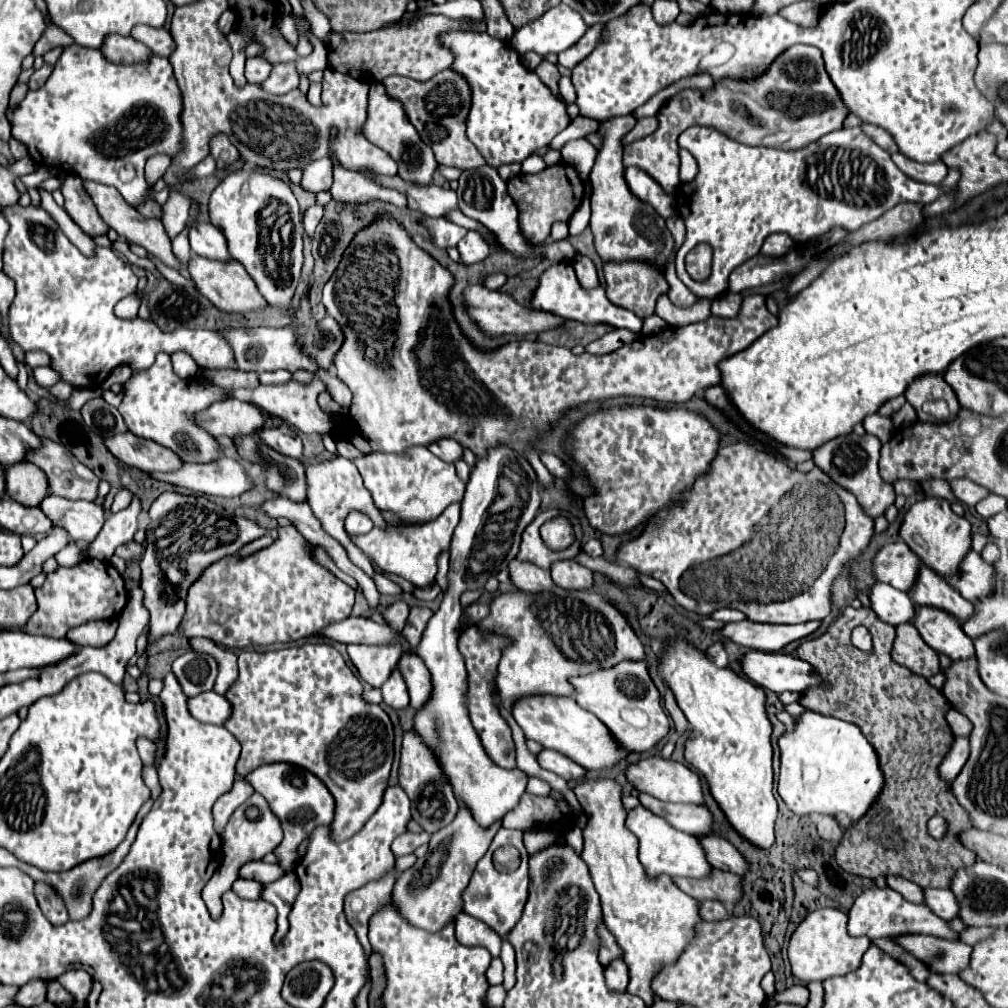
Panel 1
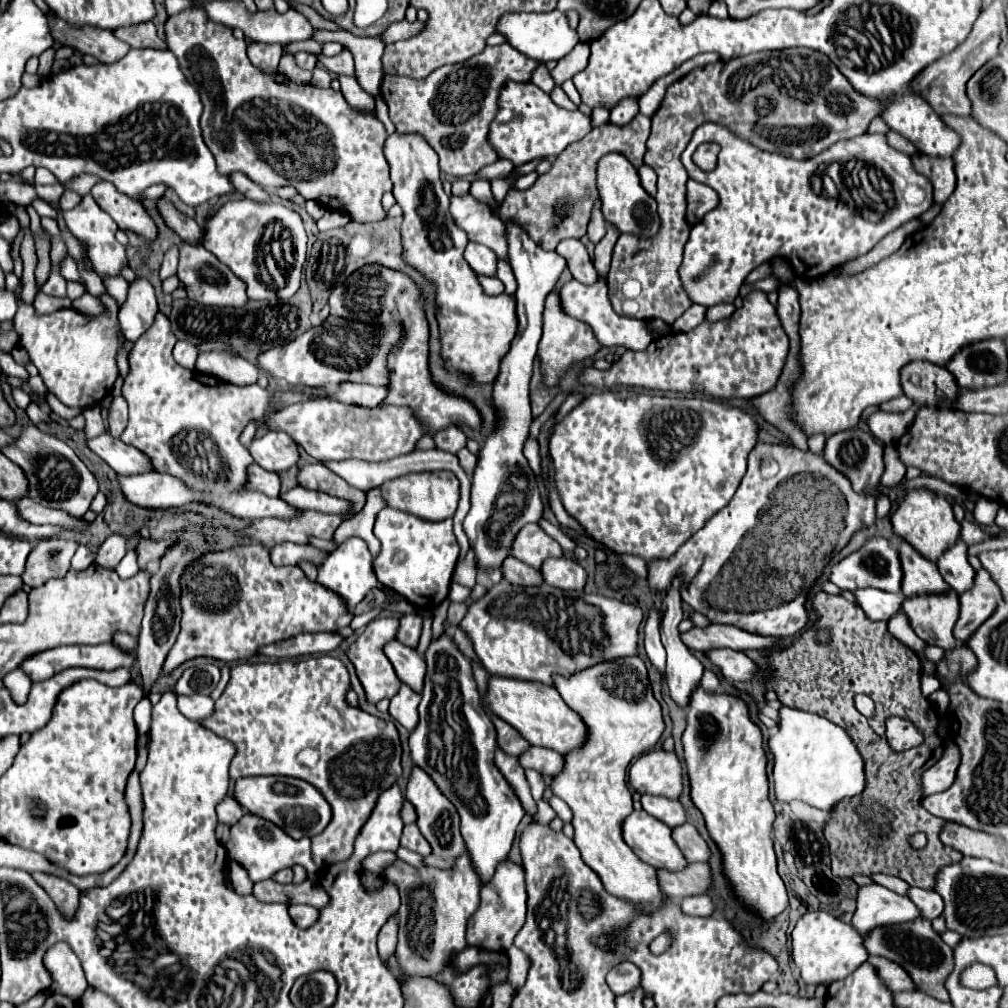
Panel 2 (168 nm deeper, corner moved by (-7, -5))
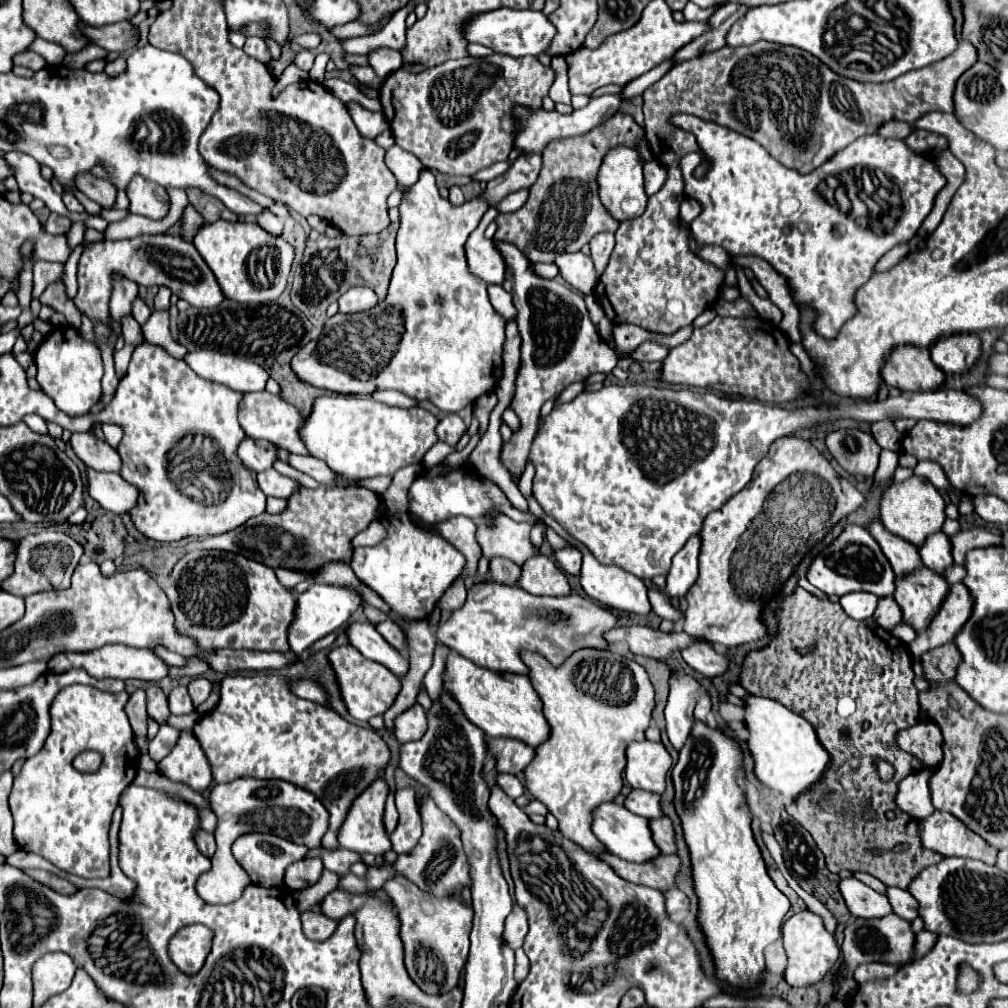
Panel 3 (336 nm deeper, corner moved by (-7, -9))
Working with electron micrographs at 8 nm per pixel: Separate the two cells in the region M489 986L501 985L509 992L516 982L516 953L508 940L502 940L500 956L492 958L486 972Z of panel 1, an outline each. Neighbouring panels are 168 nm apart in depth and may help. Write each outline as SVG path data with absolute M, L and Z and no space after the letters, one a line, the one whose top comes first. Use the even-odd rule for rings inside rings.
M502 940L500 959L504 965L504 980L502 986L509 992L516 982L516 953L508 940Z
M500 956L497 958L492 958L490 967L486 972L487 982L489 986L501 985L504 980L504 965L500 959Z

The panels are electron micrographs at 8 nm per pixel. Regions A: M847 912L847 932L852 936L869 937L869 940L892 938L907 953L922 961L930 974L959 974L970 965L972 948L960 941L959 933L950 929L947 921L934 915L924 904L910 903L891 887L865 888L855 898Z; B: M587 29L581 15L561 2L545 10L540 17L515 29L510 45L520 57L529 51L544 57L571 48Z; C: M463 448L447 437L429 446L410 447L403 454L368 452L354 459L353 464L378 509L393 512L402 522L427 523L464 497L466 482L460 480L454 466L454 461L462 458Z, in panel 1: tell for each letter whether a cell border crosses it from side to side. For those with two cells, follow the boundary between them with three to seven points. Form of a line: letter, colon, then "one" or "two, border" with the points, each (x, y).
A: two, border (891, 937), (906, 933), (924, 933), (959, 940)
B: one
C: two, border (426, 448), (447, 463), (453, 464)

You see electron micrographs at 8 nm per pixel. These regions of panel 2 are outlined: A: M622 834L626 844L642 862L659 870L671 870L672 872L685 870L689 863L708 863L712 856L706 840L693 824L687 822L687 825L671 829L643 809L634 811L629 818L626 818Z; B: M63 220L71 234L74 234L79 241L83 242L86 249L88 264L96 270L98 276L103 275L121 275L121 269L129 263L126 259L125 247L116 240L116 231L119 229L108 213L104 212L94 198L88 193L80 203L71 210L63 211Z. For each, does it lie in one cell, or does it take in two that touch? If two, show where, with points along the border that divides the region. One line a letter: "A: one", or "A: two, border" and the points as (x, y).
A: two, border (672, 829), (673, 839), (689, 862)
B: one

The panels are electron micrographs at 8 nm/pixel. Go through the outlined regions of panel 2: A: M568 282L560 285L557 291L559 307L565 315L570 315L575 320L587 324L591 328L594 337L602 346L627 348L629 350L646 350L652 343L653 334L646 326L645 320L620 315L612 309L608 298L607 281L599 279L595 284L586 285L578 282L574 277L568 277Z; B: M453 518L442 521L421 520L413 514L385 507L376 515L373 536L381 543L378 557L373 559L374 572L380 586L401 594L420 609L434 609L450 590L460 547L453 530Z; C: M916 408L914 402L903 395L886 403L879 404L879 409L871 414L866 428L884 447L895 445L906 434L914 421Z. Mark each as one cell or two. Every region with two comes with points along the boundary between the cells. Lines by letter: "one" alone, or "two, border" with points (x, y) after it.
A: one
B: one
C: two, border (914, 408), (899, 412), (888, 412), (878, 409)

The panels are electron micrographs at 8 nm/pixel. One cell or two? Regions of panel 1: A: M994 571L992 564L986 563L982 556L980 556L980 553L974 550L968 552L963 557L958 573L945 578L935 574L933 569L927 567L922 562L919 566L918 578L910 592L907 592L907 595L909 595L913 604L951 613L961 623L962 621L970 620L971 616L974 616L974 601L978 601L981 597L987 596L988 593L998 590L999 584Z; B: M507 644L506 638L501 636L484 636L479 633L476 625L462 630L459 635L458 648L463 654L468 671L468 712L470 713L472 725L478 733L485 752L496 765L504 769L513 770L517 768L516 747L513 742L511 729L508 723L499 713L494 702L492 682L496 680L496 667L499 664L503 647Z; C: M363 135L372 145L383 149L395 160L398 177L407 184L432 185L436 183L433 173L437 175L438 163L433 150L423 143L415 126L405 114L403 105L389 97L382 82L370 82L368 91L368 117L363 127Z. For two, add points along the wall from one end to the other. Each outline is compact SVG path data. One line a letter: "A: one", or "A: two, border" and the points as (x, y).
A: two, border (944, 578), (964, 598), (972, 602)
B: one
C: one

